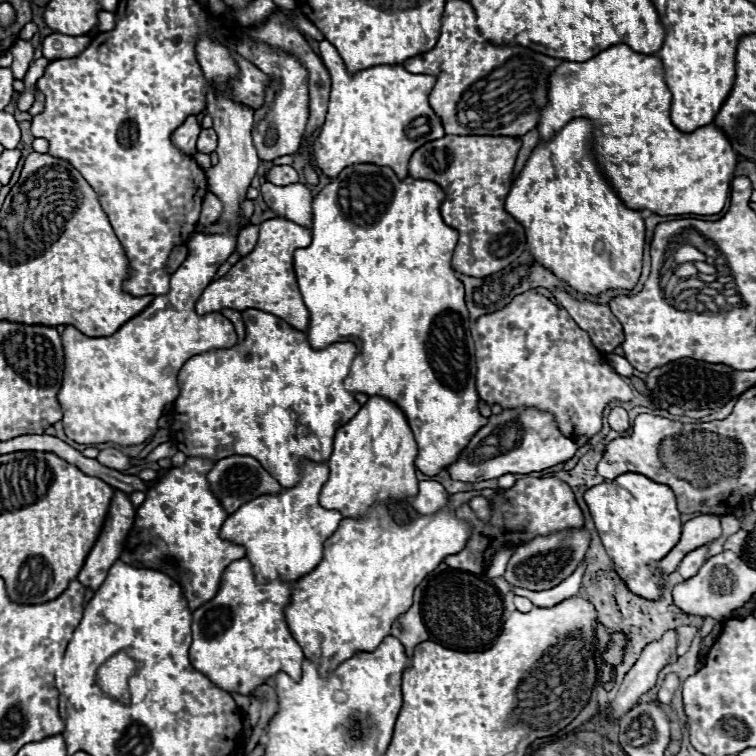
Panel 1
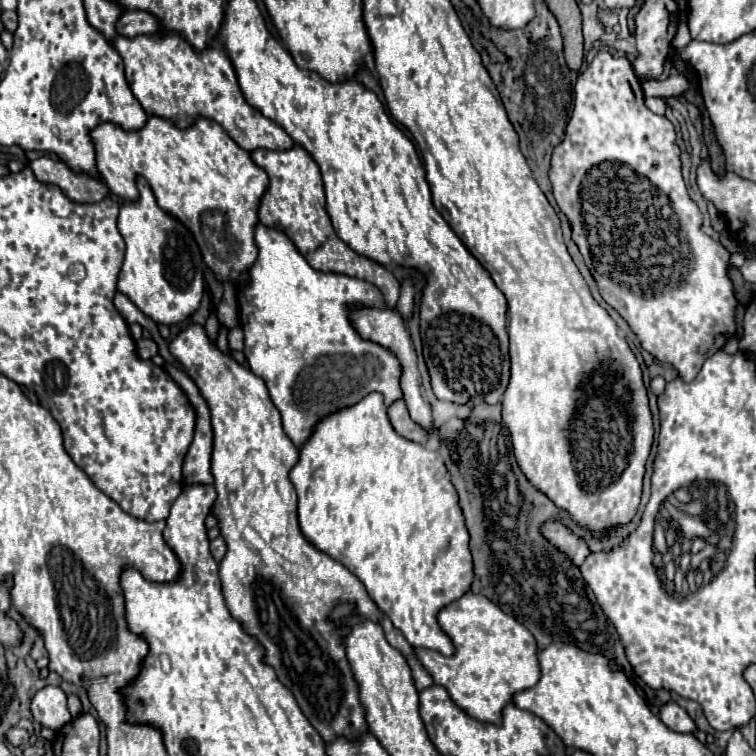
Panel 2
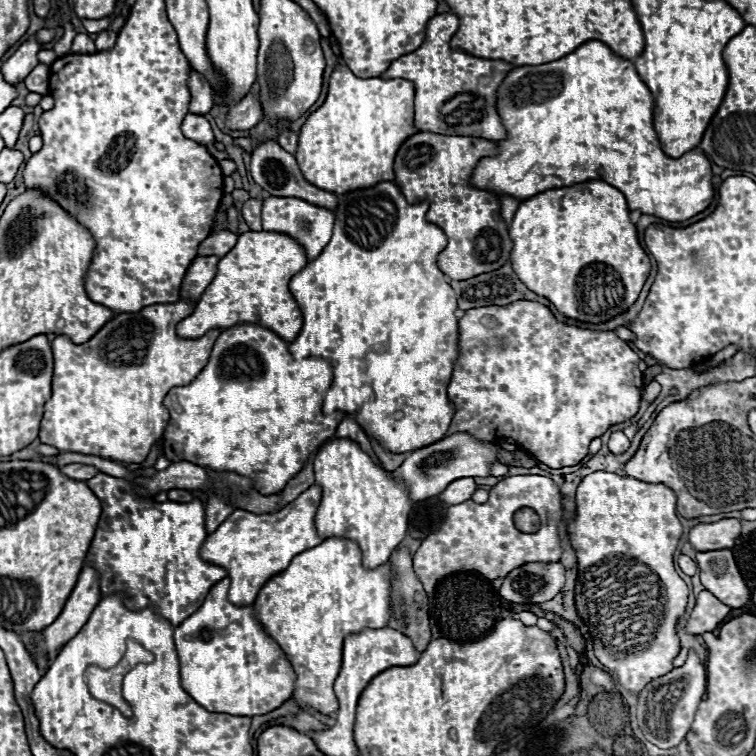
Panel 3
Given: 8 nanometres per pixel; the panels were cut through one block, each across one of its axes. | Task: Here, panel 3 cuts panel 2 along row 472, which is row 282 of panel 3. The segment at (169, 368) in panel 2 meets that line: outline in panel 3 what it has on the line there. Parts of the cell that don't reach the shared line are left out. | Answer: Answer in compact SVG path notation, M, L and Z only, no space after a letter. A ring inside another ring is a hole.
M198 256L190 264L190 268L184 276L180 296L186 300L198 300L202 296L202 292L212 284L212 280L216 276L218 260L220 260L220 256Z

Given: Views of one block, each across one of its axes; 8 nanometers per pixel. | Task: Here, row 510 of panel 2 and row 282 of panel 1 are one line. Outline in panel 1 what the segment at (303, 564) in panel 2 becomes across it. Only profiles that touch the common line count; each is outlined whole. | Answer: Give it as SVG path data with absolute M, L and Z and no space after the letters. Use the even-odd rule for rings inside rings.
M272 218L262 222L256 248L248 256L244 256L240 262L236 262L224 278L206 286L206 290L196 302L196 312L208 314L208 312L220 312L224 308L242 312L248 308L256 308L256 310L280 316L296 330L306 332L310 324L310 312L302 302L292 258L294 258L294 250L308 246L310 240L312 240L310 230L300 224L294 224L292 220Z

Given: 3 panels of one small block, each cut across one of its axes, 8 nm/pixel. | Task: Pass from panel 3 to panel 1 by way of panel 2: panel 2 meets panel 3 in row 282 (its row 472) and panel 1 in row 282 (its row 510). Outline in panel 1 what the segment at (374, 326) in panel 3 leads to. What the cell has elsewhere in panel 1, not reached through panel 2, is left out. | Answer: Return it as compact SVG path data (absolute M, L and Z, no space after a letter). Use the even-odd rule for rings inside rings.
M378 164L348 166L328 186L324 186L314 196L314 200L312 200L312 244L306 248L298 248L294 252L294 270L298 276L298 284L300 284L300 292L304 296L306 308L310 312L310 326L308 326L306 334L308 334L312 348L326 348L332 342L352 342L358 348L357 342L360 342L360 350L358 348L360 354L354 356L354 360L350 364L350 374L344 378L344 386L350 392L364 392L368 396L386 396L402 408L402 412L406 414L410 428L414 432L416 444L418 444L416 468L420 472L424 472L426 476L436 476L440 470L454 464L454 460L458 460L462 448L466 448L466 444L472 440L474 432L478 432L488 422L478 412L480 398L476 392L474 340L470 336L468 310L464 304L464 288L462 288L462 282L454 276L454 270L450 264L454 246L458 242L458 232L454 228L450 228L448 224L444 224L444 220L440 216L442 200L444 200L444 190L436 182L410 178L410 176L404 180L398 180L392 168L378 166Z

